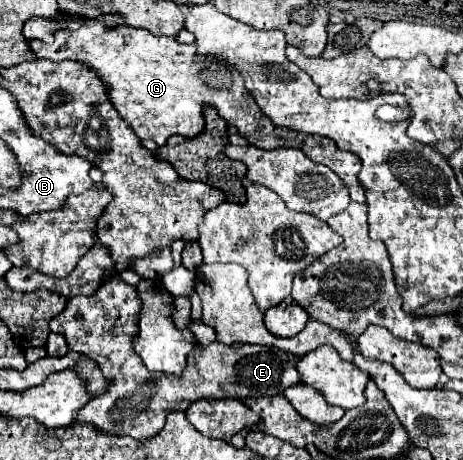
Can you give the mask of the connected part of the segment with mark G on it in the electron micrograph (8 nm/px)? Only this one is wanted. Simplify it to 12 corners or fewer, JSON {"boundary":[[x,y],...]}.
{"boundary":[[74,20],[36,58],[76,60],[140,140],[194,138],[216,106],[258,148],[300,148],[364,196],[360,158],[276,128],[196,44]]}

